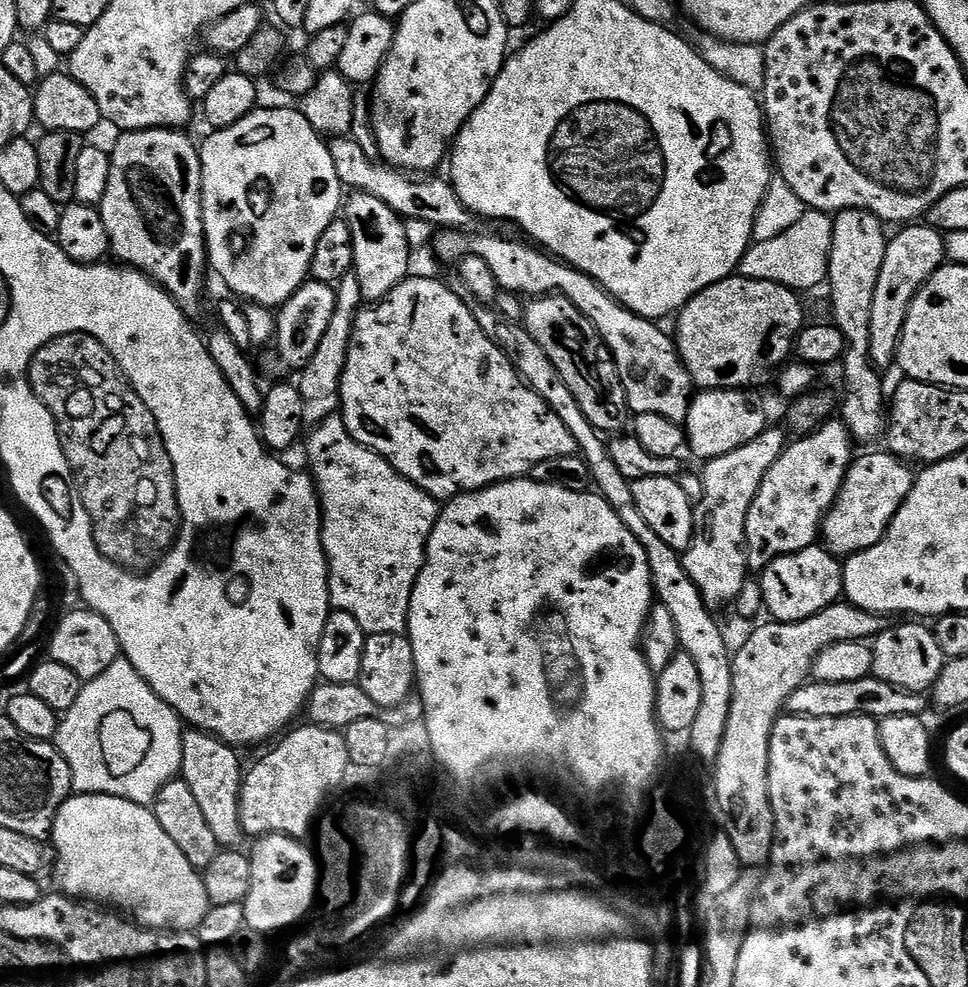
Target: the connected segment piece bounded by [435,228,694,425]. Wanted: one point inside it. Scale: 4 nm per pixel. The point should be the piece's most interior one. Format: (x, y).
(654, 378)

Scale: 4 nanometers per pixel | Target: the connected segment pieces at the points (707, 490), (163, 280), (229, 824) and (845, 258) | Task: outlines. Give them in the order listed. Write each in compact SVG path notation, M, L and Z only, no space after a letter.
M769 426L762 434L758 434L758 438L754 438L754 442L746 442L746 446L738 446L738 450L730 450L730 454L722 454L703 465L704 497L702 502L698 502L694 506L694 534L690 546L682 554L682 559L686 566L686 574L690 574L690 578L698 586L702 598L713 610L719 610L723 604L731 605L737 600L743 584L750 579L746 546L746 514L750 514L750 506L754 502L766 474L775 466L778 458L784 452L785 429L781 428Z
M147 128L141 132L125 132L119 138L116 149L111 149L112 165L110 166L110 186L106 186L106 198L98 205L102 214L102 222L106 222L106 230L110 234L112 243L111 255L121 265L130 268L139 268L148 273L156 283L168 291L180 304L180 309L188 313L189 317L196 318L200 312L200 295L204 292L204 279L210 276L210 261L208 259L208 243L204 240L204 191L202 190L202 162L197 141L187 136L187 131L174 128Z
M189 727L184 732L182 742L182 762L180 772L183 780L194 790L194 798L198 798L198 806L210 822L210 830L214 830L214 838L221 849L232 850L246 840L246 833L240 813L240 796L244 790L245 765L240 765L240 756L235 747L203 732L201 728Z
M857 208L835 213L832 224L833 242L829 252L826 288L832 291L834 325L845 336L842 419L857 445L872 446L886 432L886 392L884 396L881 373L872 363L870 354L870 310L873 309L874 286L878 286L878 274L882 274L882 258L886 258L890 236L884 233L885 221Z

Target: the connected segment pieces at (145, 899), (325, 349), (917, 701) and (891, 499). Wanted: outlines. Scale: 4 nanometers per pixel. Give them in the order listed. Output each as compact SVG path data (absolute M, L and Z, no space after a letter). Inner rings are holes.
M73 794L58 810L50 843L56 849L58 869L64 875L63 891L73 899L98 904L108 901L111 907L130 912L144 927L161 931L195 931L211 908L203 875L171 841L155 813L145 805L117 796Z
M354 274L344 276L335 285L336 309L330 318L330 326L326 326L326 334L322 334L322 342L318 342L318 350L314 350L314 358L299 373L298 387L302 394L304 422L308 426L317 426L331 416L340 412L340 383L346 366L346 358L350 350L350 342L354 334L356 315L365 303L362 298L362 286Z
M871 675L855 682L822 683L810 680L803 684L788 699L787 711L791 715L810 717L844 717L844 716L920 716L923 713L925 697L919 692L907 692L890 686Z
M876 450L853 459L835 506L824 517L822 544L837 558L847 558L878 543L912 489L914 472L905 461L887 450L872 451Z

